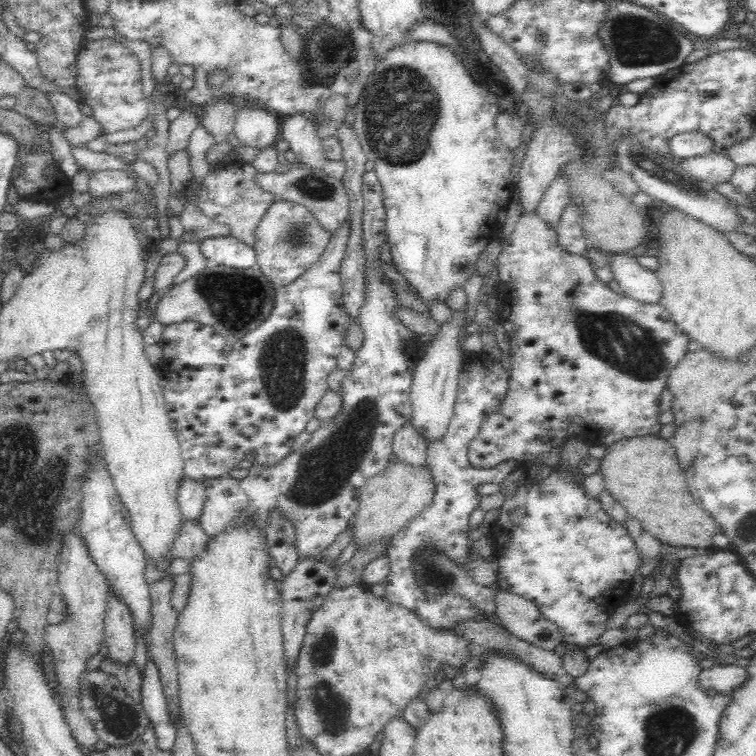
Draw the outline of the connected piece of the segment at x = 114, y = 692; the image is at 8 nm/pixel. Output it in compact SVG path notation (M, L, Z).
M84 669L77 680L81 711L94 725L98 739L106 745L122 745L134 742L142 736L146 723L150 721L141 704L132 700L131 696L121 687L120 681L111 674L100 669L89 671Z

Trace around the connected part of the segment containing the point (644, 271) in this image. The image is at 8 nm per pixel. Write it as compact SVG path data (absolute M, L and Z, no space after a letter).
M626 254L608 255L608 261L620 291L641 303L660 302L663 288L655 271L642 267L636 258L630 258Z

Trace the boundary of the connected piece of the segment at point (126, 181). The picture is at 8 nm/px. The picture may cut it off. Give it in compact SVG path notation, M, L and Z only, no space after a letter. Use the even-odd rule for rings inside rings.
M99 170L88 177L88 193L91 198L121 195L123 191L135 190L136 180L126 170Z

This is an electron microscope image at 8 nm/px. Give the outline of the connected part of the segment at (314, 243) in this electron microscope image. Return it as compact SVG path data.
M276 198L254 227L253 247L258 268L274 286L290 284L320 260L330 239L330 231L324 228L306 205Z

